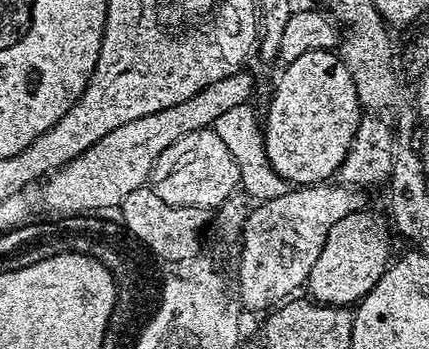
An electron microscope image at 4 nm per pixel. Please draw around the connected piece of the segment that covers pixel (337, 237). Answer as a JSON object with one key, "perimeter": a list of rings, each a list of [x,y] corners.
{"perimeter":[[[369,211],[352,212],[347,214],[347,218],[339,218],[339,222],[331,226],[327,242],[323,242],[323,250],[319,253],[315,266],[311,266],[307,281],[308,295],[316,303],[356,305],[372,290],[375,282],[379,282],[379,278],[389,267],[389,251],[393,248],[392,242],[389,241],[390,225],[384,215],[376,216]]]}

